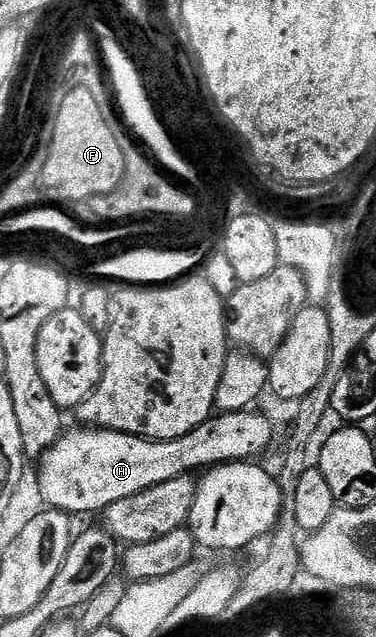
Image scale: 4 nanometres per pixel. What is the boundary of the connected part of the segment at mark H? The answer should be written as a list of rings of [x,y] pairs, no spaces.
[[[257,411],[242,413],[221,413],[209,417],[206,423],[194,427],[186,435],[173,441],[148,441],[144,437],[135,437],[119,433],[113,429],[94,429],[76,427],[73,433],[61,432],[60,438],[39,458],[40,474],[36,481],[40,484],[40,493],[44,496],[44,505],[60,510],[61,513],[96,513],[108,509],[110,503],[126,499],[126,495],[138,495],[138,491],[166,483],[166,479],[178,479],[195,474],[195,469],[207,471],[217,465],[229,465],[232,461],[252,461],[259,453],[268,449],[272,441],[272,421]]]

